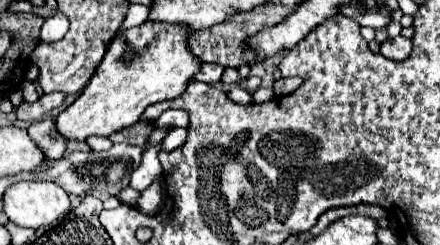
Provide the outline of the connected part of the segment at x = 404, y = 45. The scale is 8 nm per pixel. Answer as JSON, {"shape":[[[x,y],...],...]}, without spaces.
{"shape":[[[404,36],[386,40],[380,46],[380,54],[390,60],[406,60],[410,50],[412,50],[412,42],[410,42],[410,38],[404,38]]]}

